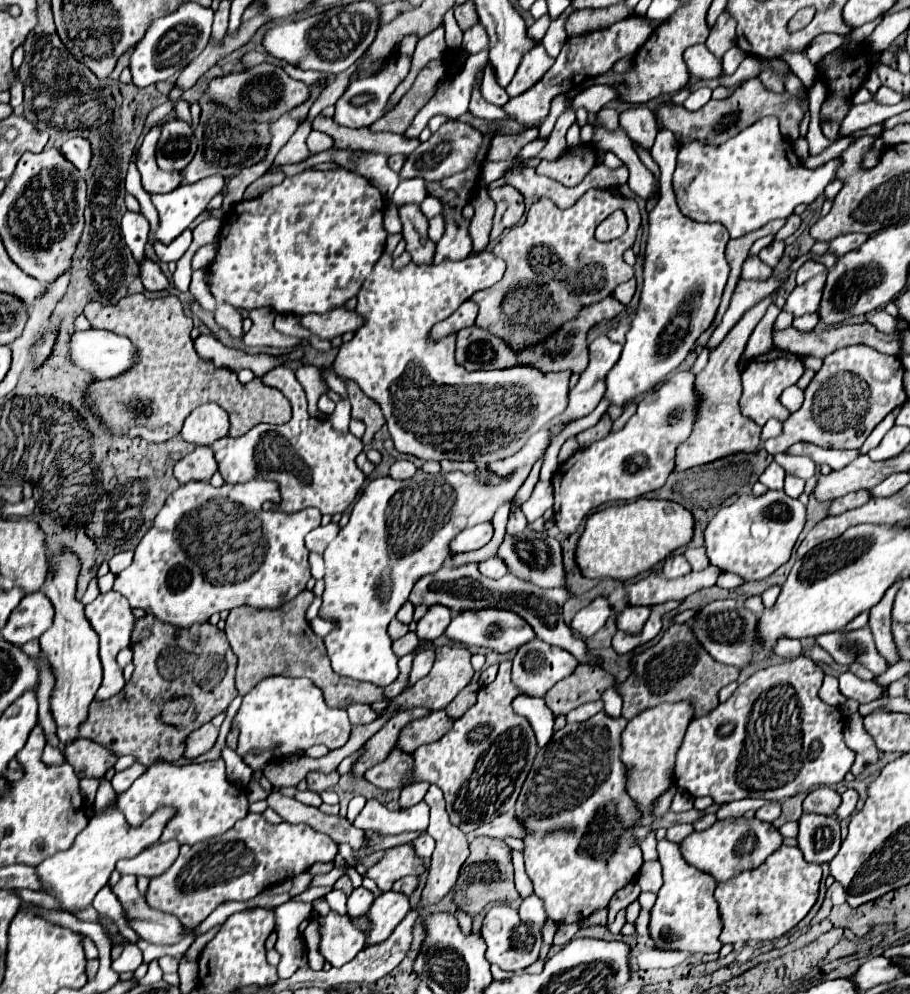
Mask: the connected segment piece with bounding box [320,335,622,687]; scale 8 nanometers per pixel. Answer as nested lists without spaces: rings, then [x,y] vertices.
[[[602,335],[590,343],[590,363],[588,363],[588,369],[580,375],[578,385],[570,391],[568,409],[560,417],[556,417],[550,425],[540,429],[534,437],[530,437],[530,441],[516,455],[488,465],[492,471],[496,471],[500,475],[508,475],[514,471],[514,475],[508,481],[504,481],[502,485],[486,485],[478,477],[464,475],[462,471],[438,473],[438,475],[418,471],[412,479],[406,479],[406,481],[396,481],[392,477],[378,477],[378,479],[372,479],[364,487],[362,495],[358,497],[358,501],[352,509],[348,525],[340,529],[338,537],[324,551],[326,589],[322,595],[320,615],[338,621],[338,629],[334,629],[324,639],[328,657],[332,661],[332,669],[338,675],[344,675],[344,677],[350,677],[356,681],[370,681],[380,687],[390,685],[398,677],[398,665],[396,665],[398,657],[392,651],[392,639],[388,637],[386,629],[388,629],[390,619],[396,615],[396,611],[408,599],[412,585],[420,577],[424,577],[428,573],[436,573],[444,565],[444,561],[450,555],[450,541],[462,529],[474,527],[476,523],[482,523],[482,521],[490,521],[492,515],[496,513],[496,509],[516,495],[520,485],[526,481],[532,465],[544,455],[544,451],[548,447],[548,429],[554,423],[572,421],[572,419],[584,417],[596,409],[596,405],[600,403],[600,399],[604,395],[604,377],[616,365],[616,361],[620,359],[620,353],[622,353],[622,345],[610,341],[606,335]]]

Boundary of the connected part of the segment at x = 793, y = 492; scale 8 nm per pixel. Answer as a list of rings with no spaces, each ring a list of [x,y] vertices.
[[[786,475],[786,485],[784,485],[784,491],[786,491],[786,495],[790,495],[790,497],[798,499],[798,497],[802,495],[802,491],[804,491],[804,481],[802,481],[802,479],[798,479],[798,477]]]

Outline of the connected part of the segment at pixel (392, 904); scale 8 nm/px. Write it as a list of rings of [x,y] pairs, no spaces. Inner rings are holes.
[[[388,891],[376,897],[376,901],[368,911],[374,929],[366,937],[366,945],[376,945],[386,937],[390,937],[390,933],[396,929],[402,917],[406,917],[408,911],[410,911],[410,899],[404,893]]]

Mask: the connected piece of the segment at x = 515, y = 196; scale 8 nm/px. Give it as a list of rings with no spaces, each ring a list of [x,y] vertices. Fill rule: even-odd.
[[[502,185],[492,189],[490,197],[496,201],[496,215],[490,239],[496,239],[504,229],[510,229],[520,221],[526,207],[522,193],[518,193],[512,185]]]

